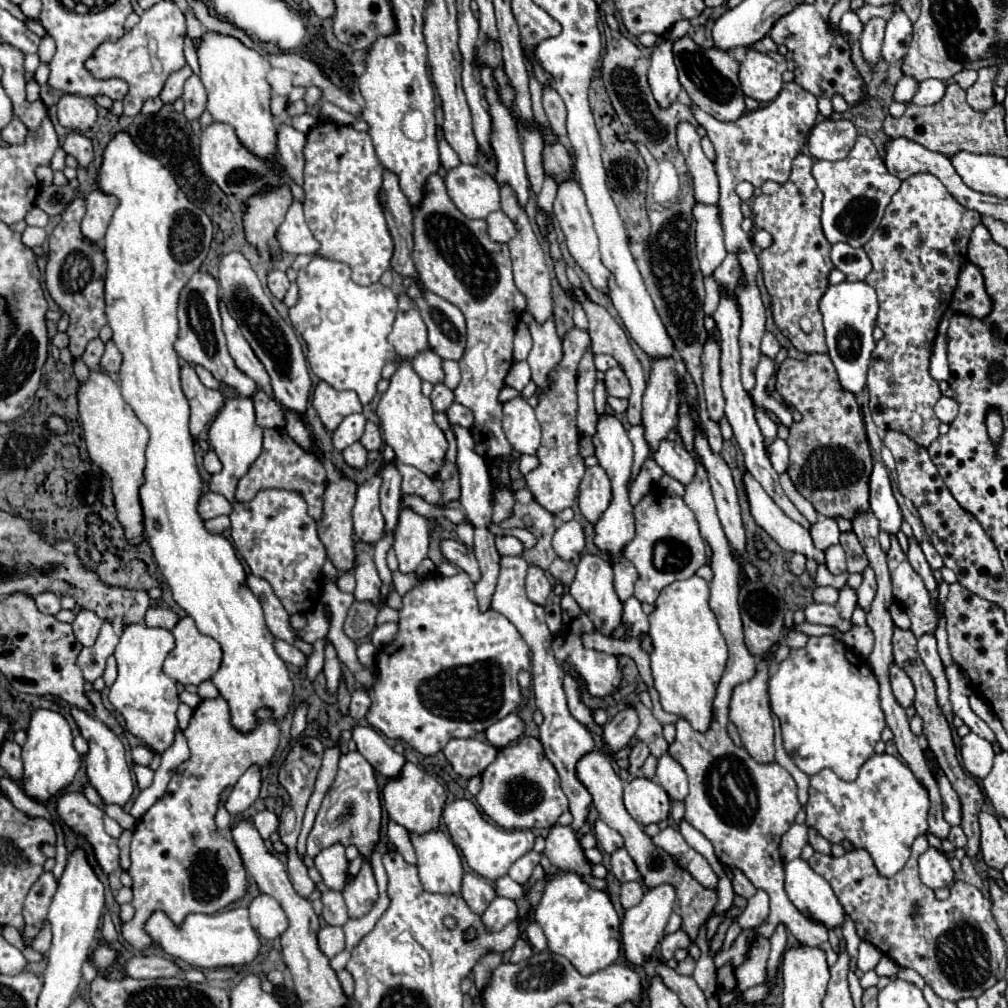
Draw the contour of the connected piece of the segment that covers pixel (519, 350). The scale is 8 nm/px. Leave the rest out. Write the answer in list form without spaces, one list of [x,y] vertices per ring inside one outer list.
[[[520,320],[516,324],[516,334],[514,334],[514,360],[526,360],[530,350],[532,350],[532,336],[528,326]]]

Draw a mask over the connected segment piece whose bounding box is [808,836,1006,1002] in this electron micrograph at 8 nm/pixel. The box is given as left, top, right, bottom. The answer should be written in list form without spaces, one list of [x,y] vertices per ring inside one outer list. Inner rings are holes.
[[[918,836],[912,844],[910,860],[892,878],[884,878],[878,874],[872,856],[864,848],[854,848],[846,852],[844,856],[830,856],[830,854],[814,852],[808,864],[816,874],[828,880],[844,912],[854,920],[856,932],[862,940],[872,942],[882,954],[896,960],[900,966],[916,970],[926,980],[926,984],[936,992],[936,996],[940,996],[942,1000],[958,1002],[962,998],[978,998],[982,992],[992,988],[1000,978],[1004,978],[1006,944],[992,918],[990,900],[984,898],[976,886],[966,884],[966,882],[956,882],[950,888],[950,896],[946,900],[938,900],[934,896],[934,890],[922,884],[922,880],[918,878],[918,856],[926,848],[928,848],[926,836]],[[916,908],[918,908],[918,914],[912,916]]]

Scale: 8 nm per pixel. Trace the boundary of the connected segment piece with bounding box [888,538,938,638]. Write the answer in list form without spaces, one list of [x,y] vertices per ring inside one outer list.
[[[890,538],[892,548],[888,552],[888,568],[892,576],[892,588],[894,598],[898,606],[908,614],[912,620],[912,634],[920,638],[922,634],[934,632],[938,626],[936,614],[932,614],[930,598],[924,588],[922,578],[912,570],[906,554],[900,550],[900,544],[896,538]]]

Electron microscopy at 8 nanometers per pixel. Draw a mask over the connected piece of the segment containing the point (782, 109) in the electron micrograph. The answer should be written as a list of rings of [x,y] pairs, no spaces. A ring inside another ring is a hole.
[[[790,82],[782,88],[778,98],[774,98],[768,106],[758,108],[754,112],[742,114],[736,122],[718,122],[698,106],[690,106],[696,122],[706,128],[706,136],[714,144],[716,150],[716,174],[720,180],[720,220],[724,228],[724,242],[726,250],[738,256],[742,276],[738,280],[736,296],[742,314],[742,328],[740,328],[740,350],[742,350],[742,384],[744,390],[752,390],[754,386],[754,370],[760,358],[760,340],[764,334],[764,304],[760,298],[760,290],[756,286],[756,272],[758,272],[758,258],[754,254],[754,246],[750,236],[742,230],[742,212],[740,212],[740,198],[736,196],[734,188],[738,182],[746,180],[752,186],[762,186],[766,180],[774,180],[784,184],[790,176],[790,168],[794,158],[802,152],[812,126],[816,124],[816,96],[800,88],[796,82]]]

